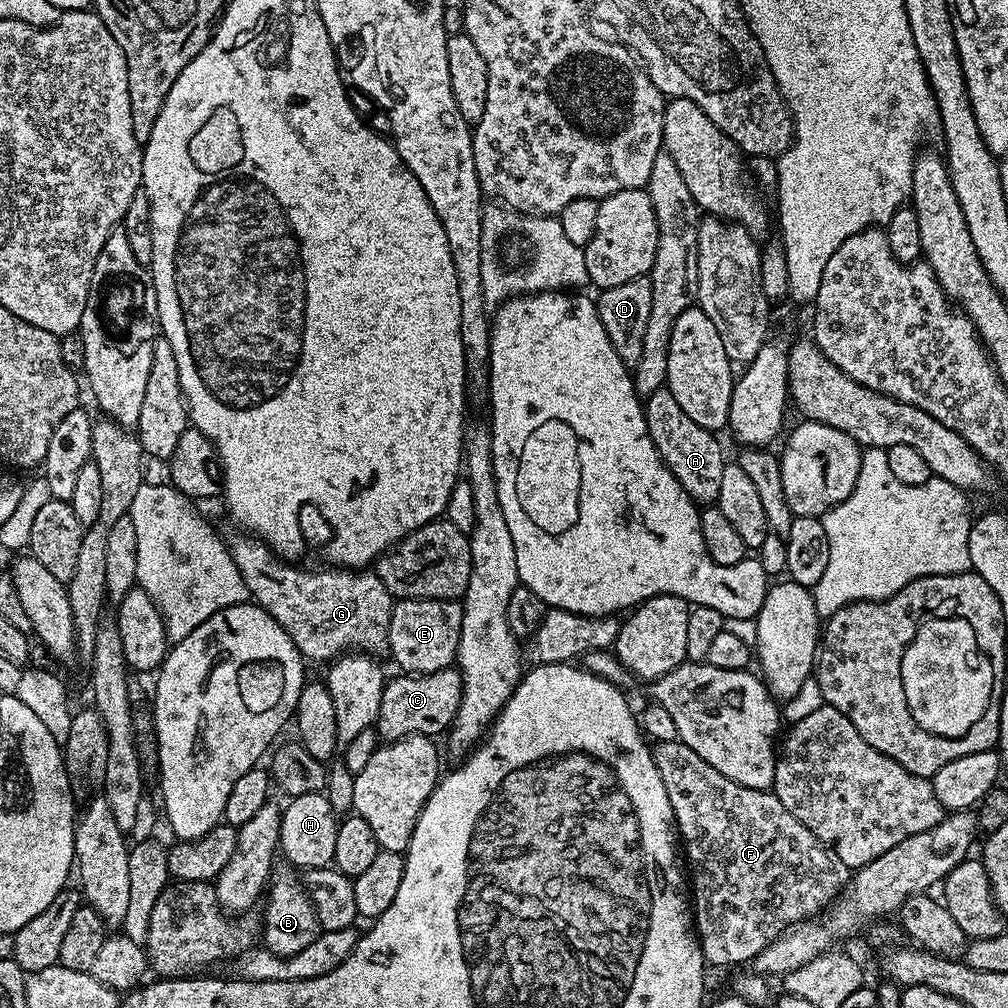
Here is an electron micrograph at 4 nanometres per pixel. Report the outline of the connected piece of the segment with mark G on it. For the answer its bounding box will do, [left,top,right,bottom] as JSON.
[230,534,394,662]

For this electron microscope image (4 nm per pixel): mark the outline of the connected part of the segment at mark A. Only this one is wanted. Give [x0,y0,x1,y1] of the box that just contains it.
[643,386,726,505]

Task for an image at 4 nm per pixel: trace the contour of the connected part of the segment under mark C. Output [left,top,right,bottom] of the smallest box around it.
[374,667,462,742]

